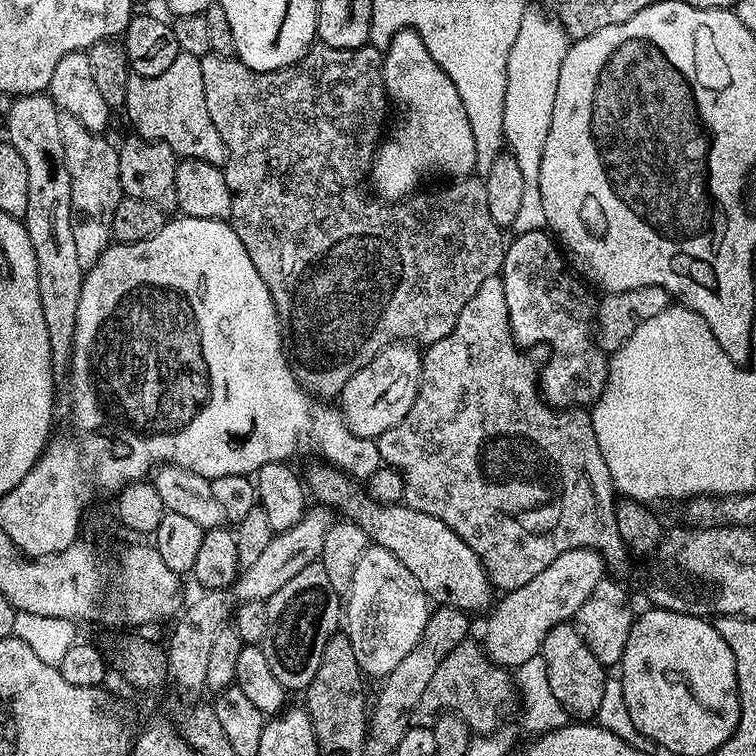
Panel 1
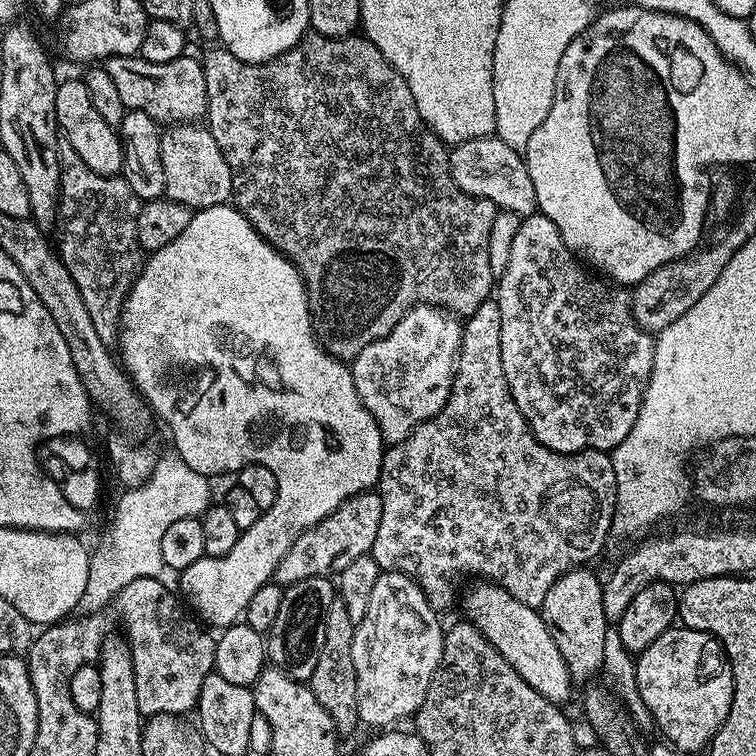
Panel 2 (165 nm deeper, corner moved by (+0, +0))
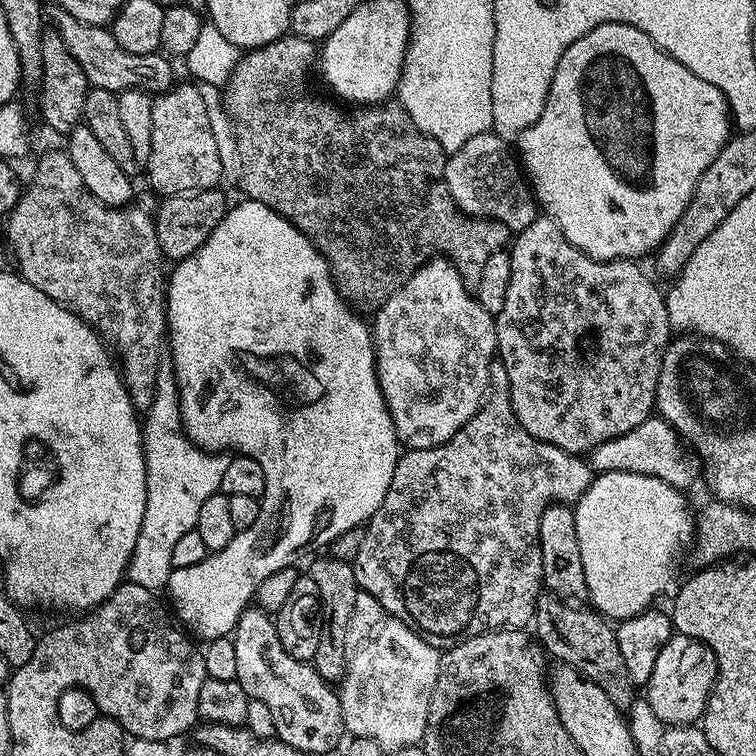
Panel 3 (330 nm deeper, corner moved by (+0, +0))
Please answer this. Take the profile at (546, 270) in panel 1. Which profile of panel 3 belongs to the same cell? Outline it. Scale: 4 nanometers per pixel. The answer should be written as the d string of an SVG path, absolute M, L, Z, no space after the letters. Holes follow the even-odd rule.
M547 214L537 215L530 226L519 229L510 244L510 287L506 290L506 306L496 315L496 347L498 358L503 362L508 375L506 391L512 398L512 409L522 422L522 426L534 438L547 444L558 446L573 454L587 454L594 446L606 442L610 438L618 438L626 434L626 430L634 430L643 420L653 415L656 403L656 387L658 374L662 366L664 349L670 343L670 325L668 311L664 301L665 293L639 268L639 263L631 260L595 260L582 250L578 250L562 234L562 230Z

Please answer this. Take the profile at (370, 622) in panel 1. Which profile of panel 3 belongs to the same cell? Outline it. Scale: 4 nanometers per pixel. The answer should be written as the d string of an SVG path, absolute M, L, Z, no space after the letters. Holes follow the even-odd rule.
M391 618L385 619L384 625L376 631L372 639L367 640L365 644L359 645L351 653L348 661L348 668L344 672L344 679L338 688L340 697L340 709L342 710L342 722L344 723L345 733L349 737L358 740L373 740L375 744L380 745L385 750L395 750L397 748L410 748L419 745L426 734L426 714L430 710L430 698L434 694L434 682L438 682L438 666L440 665L441 653L436 652L435 643L429 642L421 633L408 624L403 624L400 620Z

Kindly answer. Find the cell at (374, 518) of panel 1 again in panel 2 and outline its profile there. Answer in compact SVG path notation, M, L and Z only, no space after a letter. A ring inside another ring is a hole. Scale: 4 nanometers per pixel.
M476 582L468 593L463 593L464 616L467 623L472 624L484 637L552 704L567 705L568 695L574 689L574 682L566 670L566 662L562 654L558 654L558 646L554 646L554 638L550 638L550 630L546 630L546 622L537 609L518 602L504 588L491 582Z

